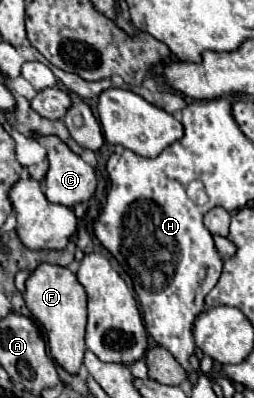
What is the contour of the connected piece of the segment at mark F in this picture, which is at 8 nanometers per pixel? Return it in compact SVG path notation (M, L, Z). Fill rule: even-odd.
M41 263L27 279L25 305L31 309L33 317L43 325L49 351L53 359L69 373L77 373L83 363L85 353L85 323L87 323L87 293L79 285L77 275L61 265Z

